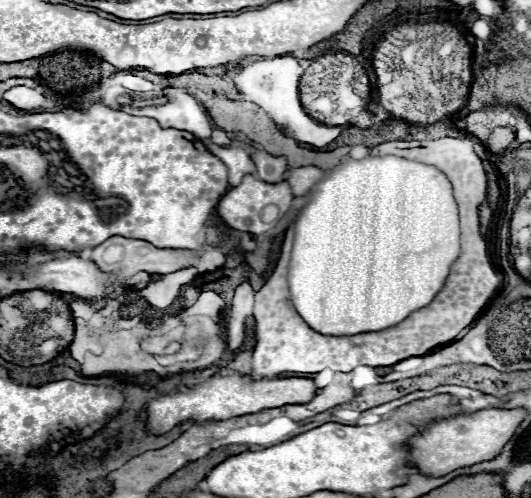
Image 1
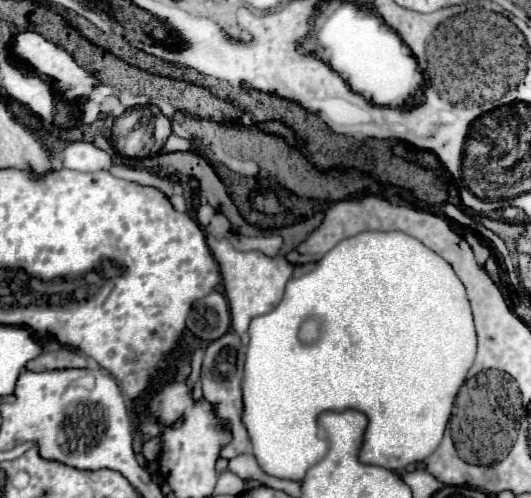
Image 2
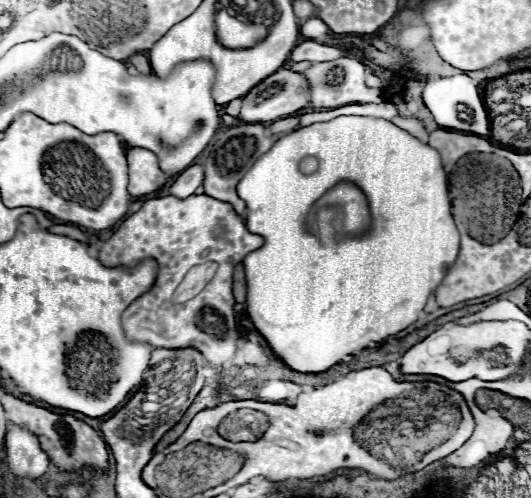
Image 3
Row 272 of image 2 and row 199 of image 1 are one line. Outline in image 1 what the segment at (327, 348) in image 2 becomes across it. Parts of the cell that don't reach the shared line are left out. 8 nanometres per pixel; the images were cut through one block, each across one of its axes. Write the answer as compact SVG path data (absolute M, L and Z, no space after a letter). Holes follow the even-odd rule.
M366 156L362 160L346 160L336 164L326 172L326 176L316 182L308 194L306 204L300 208L294 224L294 244L292 244L292 256L288 266L288 288L290 298L298 314L304 318L304 322L326 336L354 336L364 332L380 332L386 328L392 328L406 320L412 312L428 306L434 296L444 288L446 276L450 274L450 268L454 260L460 256L460 220L458 220L458 204L454 200L452 184L446 180L444 172L438 172L438 168L430 164L422 164L416 160L400 158L400 156Z

